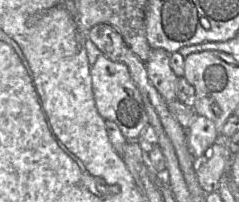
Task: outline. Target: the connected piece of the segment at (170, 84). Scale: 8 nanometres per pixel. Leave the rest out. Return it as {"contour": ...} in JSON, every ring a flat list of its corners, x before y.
{"contour":[[151,48,145,62,148,77,165,101,177,99,177,76,170,67,170,54,161,48]]}

